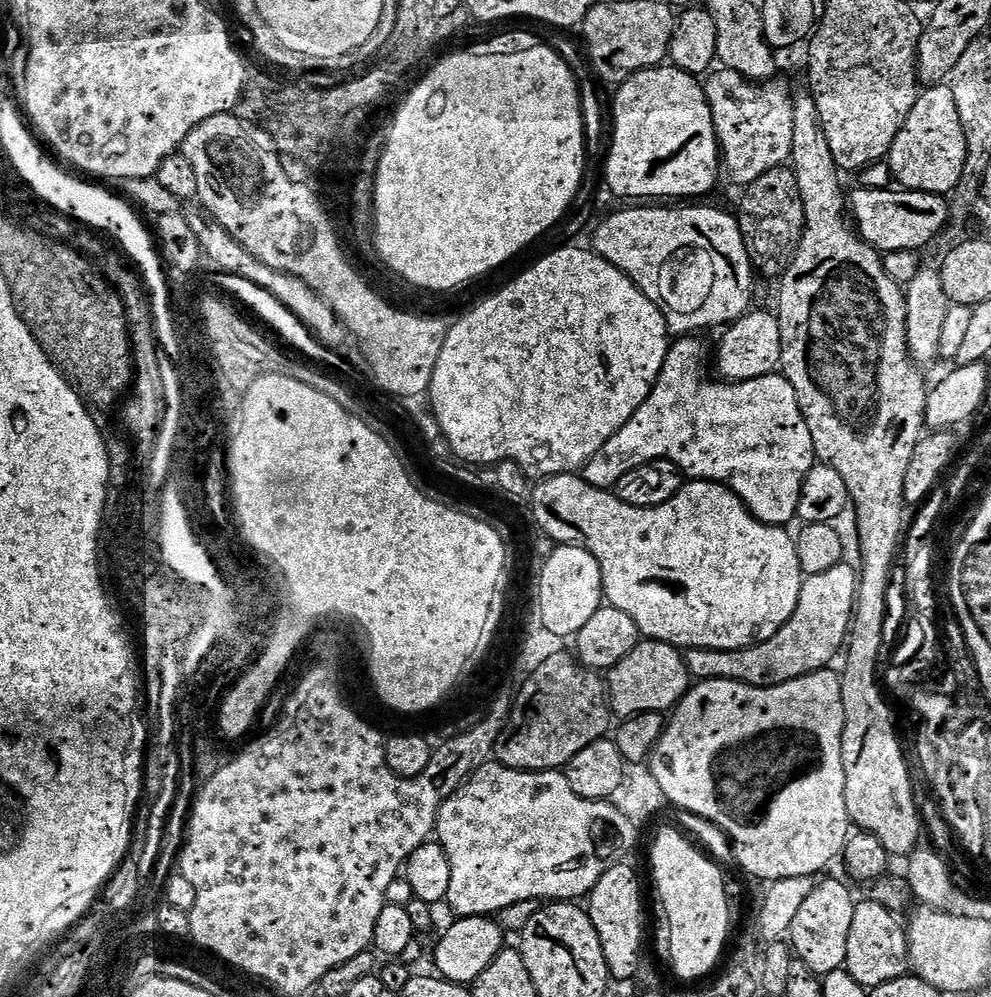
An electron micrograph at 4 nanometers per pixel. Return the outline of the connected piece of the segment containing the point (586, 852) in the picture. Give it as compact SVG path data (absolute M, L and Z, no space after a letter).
M489 762L476 769L471 776L465 780L450 798L444 800L440 812L436 816L435 839L446 850L446 858L450 858L450 890L448 891L447 907L456 911L457 917L486 916L491 917L498 914L506 906L514 906L514 902L523 900L536 900L539 902L576 902L587 897L592 888L600 881L602 874L610 870L616 864L627 861L632 847L636 844L637 825L633 824L622 810L618 810L612 803L606 800L587 800L578 798L574 790L570 790L570 782L564 777L563 771L555 772L523 772L517 768L507 768L499 762Z

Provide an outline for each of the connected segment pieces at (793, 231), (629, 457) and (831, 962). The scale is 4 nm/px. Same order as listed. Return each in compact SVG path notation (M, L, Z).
M780 165L762 174L743 192L740 212L737 211L736 217L752 267L759 275L779 279L793 261L804 233L805 210L798 191L797 176L791 167Z
M700 338L677 339L668 349L666 362L654 382L652 393L646 398L646 402L642 402L642 406L636 411L634 418L630 418L630 422L626 422L626 426L622 426L622 430L618 430L618 434L614 434L614 438L610 438L610 442L606 442L606 446L602 446L602 450L598 450L598 454L594 454L594 458L590 458L590 462L584 464L582 469L584 480L590 482L590 486L612 490L622 478L622 474L630 474L630 470L655 460L669 460L679 466L685 477L694 480L710 480L713 484L723 484L724 487L729 488L747 506L749 512L764 524L791 525L791 520L797 519L796 511L802 494L802 486L806 482L806 474L810 474L810 470L818 462L814 450L814 438L810 438L810 426L806 426L806 418L802 414L802 410L798 406L798 398L794 394L794 386L790 386L790 382L782 374L739 382L721 382L719 379L716 379L717 381L708 380L707 374L704 373L704 367L707 364L710 364L710 348L708 352L707 346L700 341Z
M838 880L819 881L810 897L802 902L797 917L791 923L788 940L797 959L814 975L823 978L844 968L847 939L856 905L856 898L849 888Z

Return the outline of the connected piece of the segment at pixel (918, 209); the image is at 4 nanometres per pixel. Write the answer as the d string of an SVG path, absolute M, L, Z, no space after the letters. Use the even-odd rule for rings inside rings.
M853 187L850 192L850 216L859 235L882 254L898 250L921 251L946 226L950 212L947 199L933 192L910 192L886 188Z

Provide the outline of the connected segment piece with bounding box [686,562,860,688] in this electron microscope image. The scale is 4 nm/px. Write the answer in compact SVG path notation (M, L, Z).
M845 562L830 566L826 574L814 574L805 579L802 594L790 622L774 634L774 638L738 650L687 649L688 674L693 681L733 680L755 688L769 688L802 678L811 672L827 669L836 655L841 655L852 631L856 611L856 592L860 589L857 569Z

